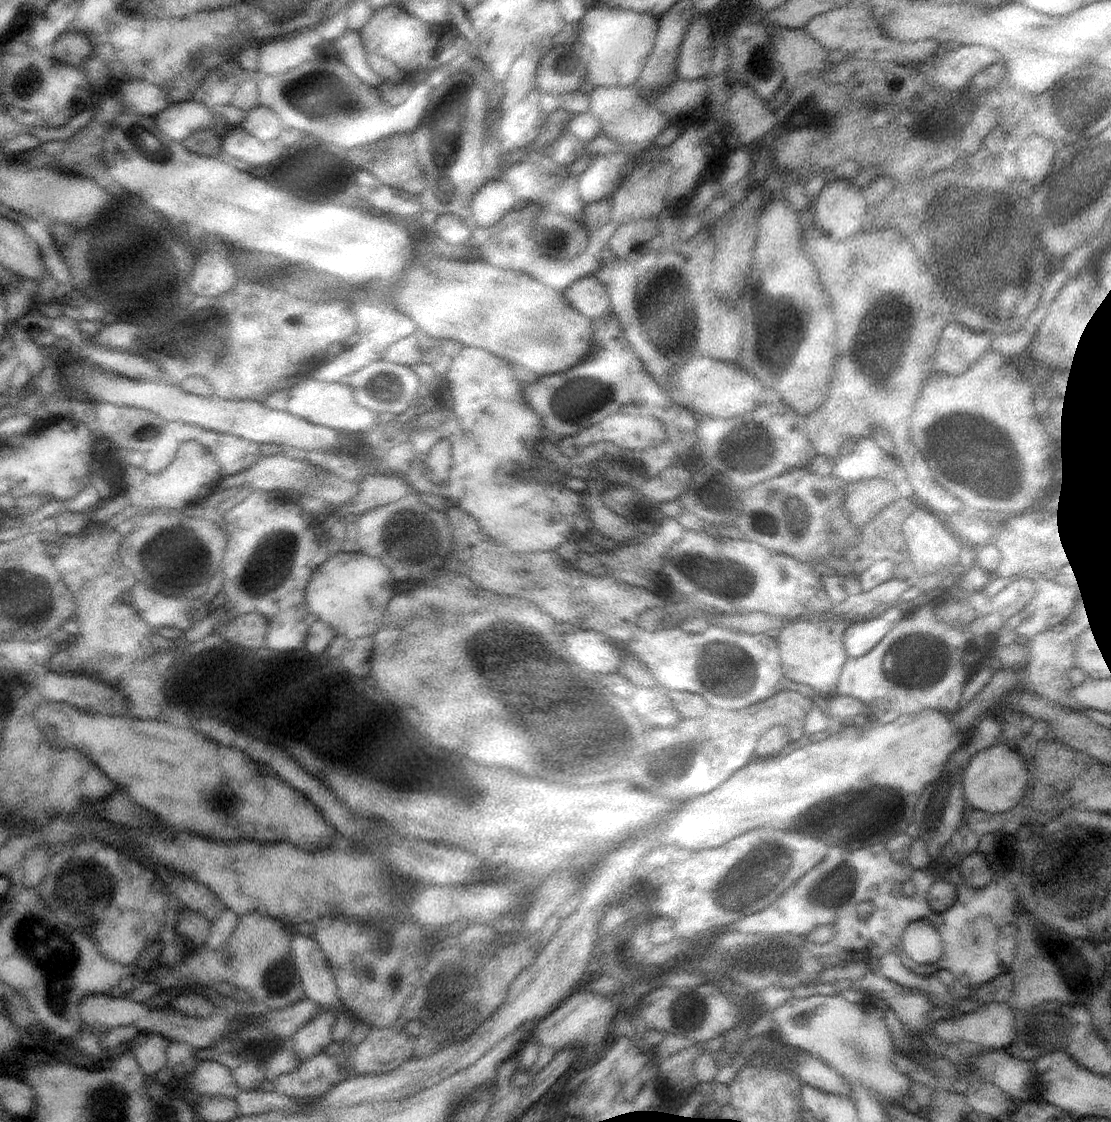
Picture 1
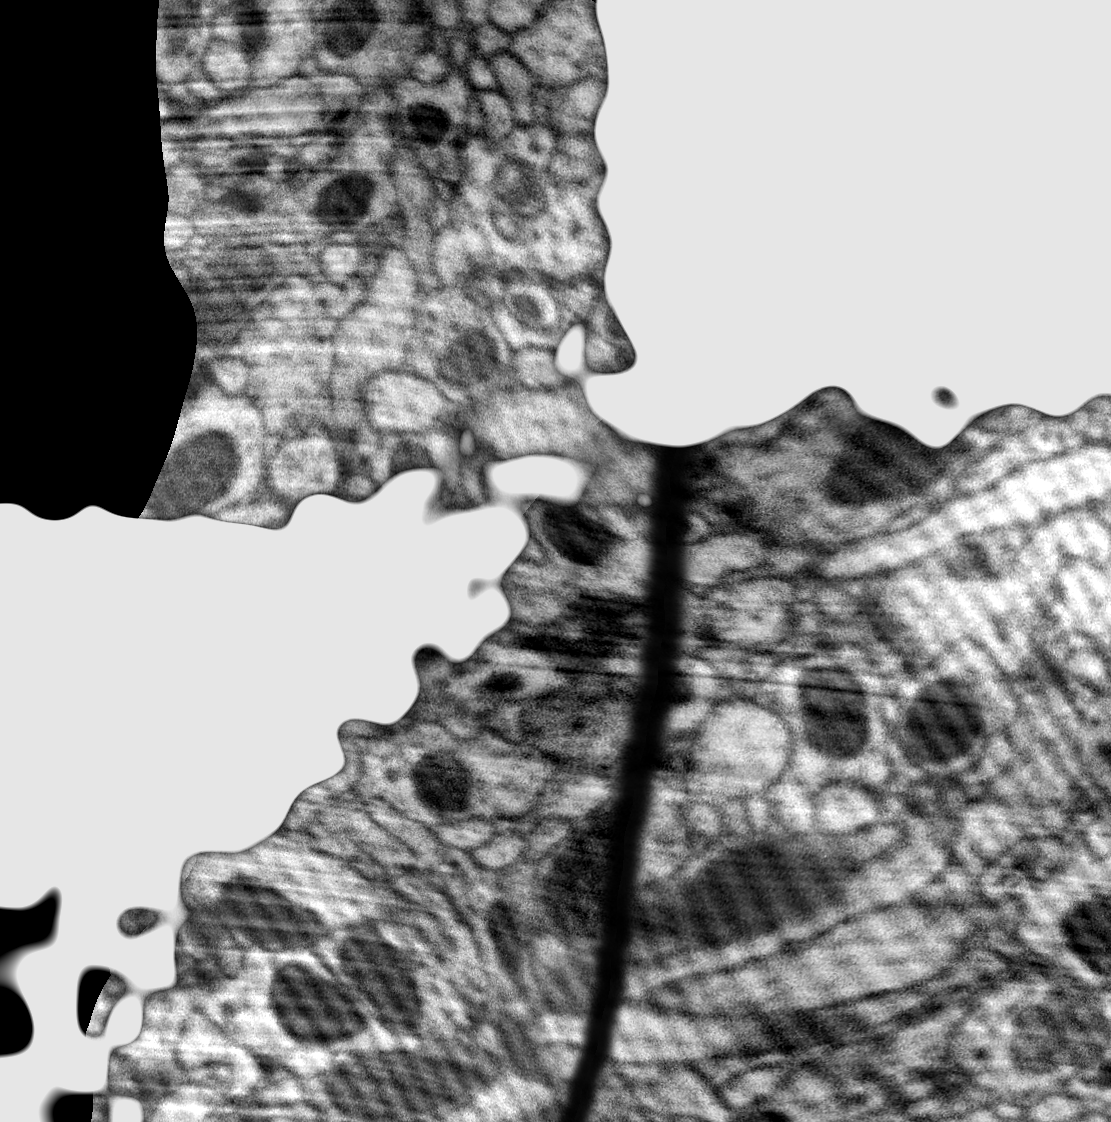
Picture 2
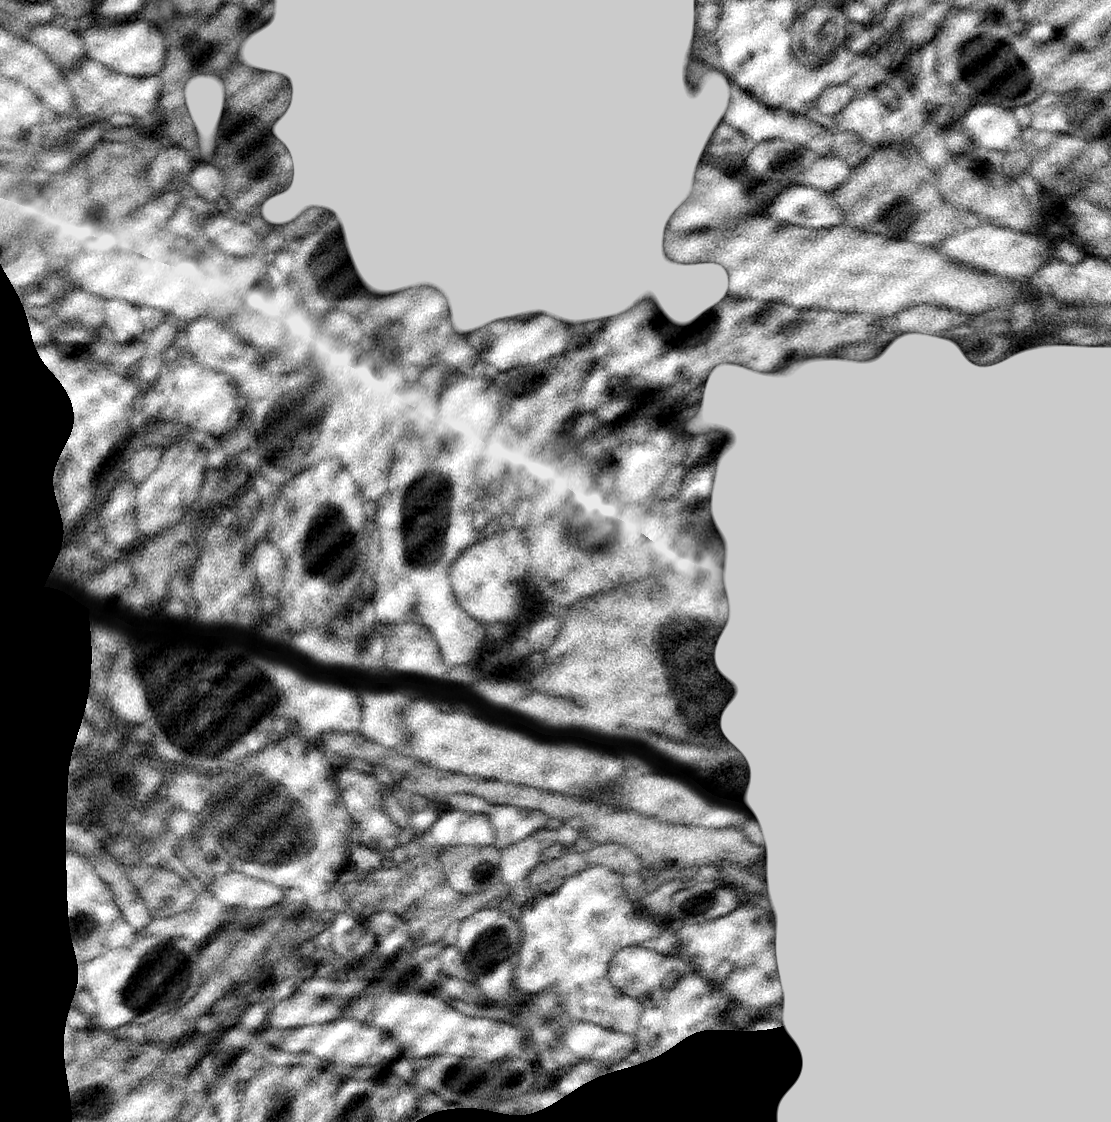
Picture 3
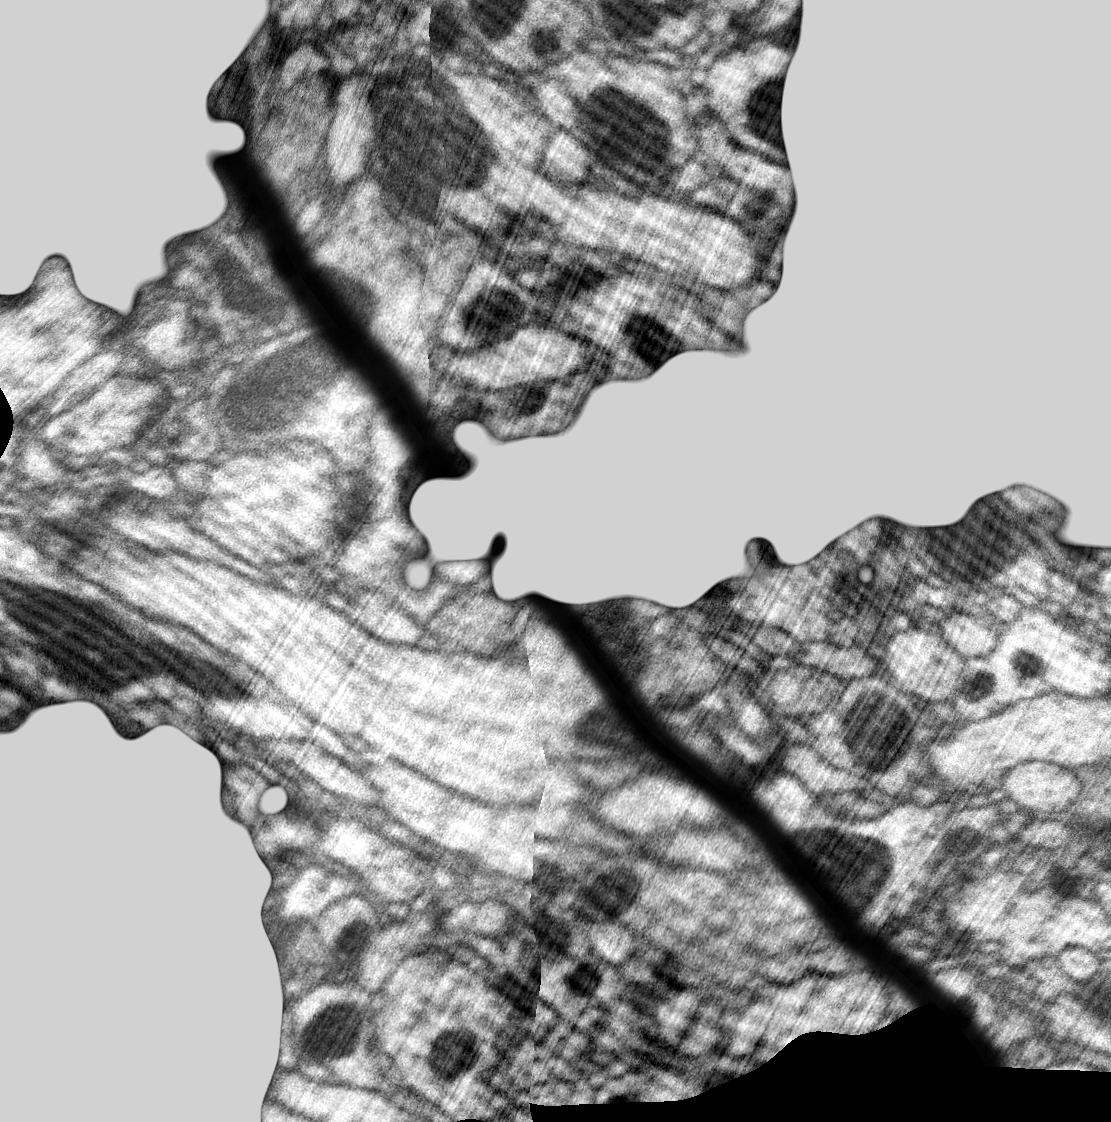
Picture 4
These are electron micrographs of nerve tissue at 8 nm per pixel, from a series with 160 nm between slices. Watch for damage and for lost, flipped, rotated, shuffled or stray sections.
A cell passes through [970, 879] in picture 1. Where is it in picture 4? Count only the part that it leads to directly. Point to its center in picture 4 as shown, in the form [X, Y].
[1053, 834]

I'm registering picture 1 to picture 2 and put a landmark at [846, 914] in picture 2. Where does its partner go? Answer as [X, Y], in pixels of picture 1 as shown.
[231, 752]

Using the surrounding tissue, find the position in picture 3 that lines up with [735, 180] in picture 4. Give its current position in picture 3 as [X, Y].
[748, 147]

